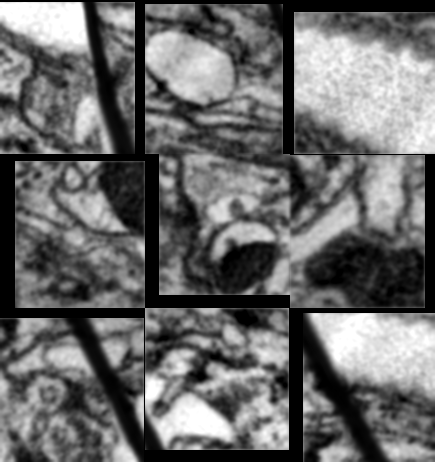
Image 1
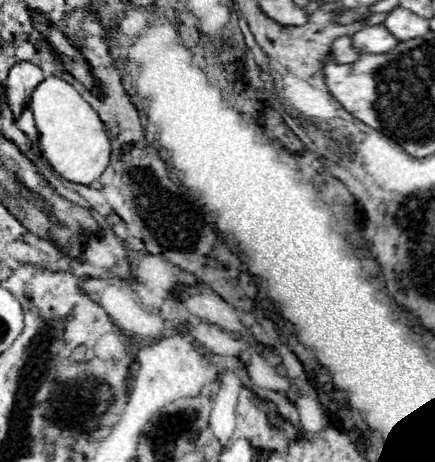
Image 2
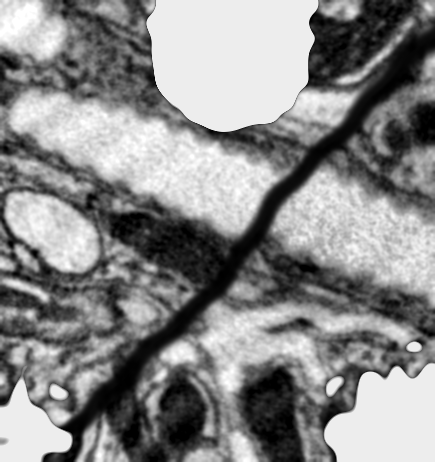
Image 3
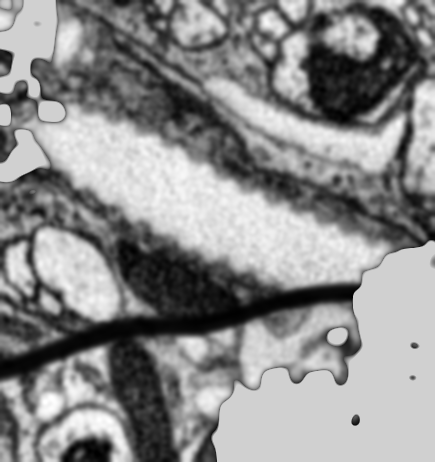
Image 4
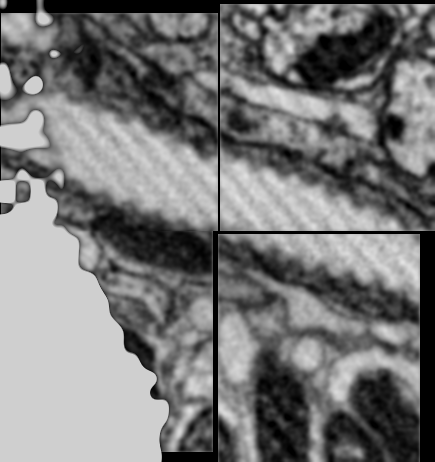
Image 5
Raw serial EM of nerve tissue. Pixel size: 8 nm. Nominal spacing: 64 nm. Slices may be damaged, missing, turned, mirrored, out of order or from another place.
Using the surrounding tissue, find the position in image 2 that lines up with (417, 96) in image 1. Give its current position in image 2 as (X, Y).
(374, 344)

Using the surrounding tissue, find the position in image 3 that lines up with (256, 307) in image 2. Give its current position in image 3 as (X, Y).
(284, 274)

